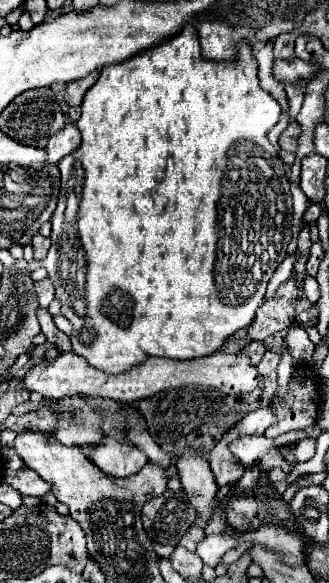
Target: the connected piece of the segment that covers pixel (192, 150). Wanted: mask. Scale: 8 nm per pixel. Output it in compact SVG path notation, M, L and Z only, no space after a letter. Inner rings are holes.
M184 25L178 35L164 39L138 55L100 69L98 81L86 91L80 105L82 115L76 127L82 135L82 143L76 151L66 155L60 163L62 189L58 207L52 215L52 245L42 261L32 261L30 271L44 267L56 287L56 297L62 301L62 315L72 323L72 351L84 357L96 369L108 373L120 373L134 365L140 365L146 357L168 357L168 359L196 359L212 355L226 341L228 335L244 329L252 323L256 309L264 301L266 285L276 267L286 259L290 243L290 221L292 221L292 195L290 181L278 151L268 141L268 131L278 123L282 113L278 101L260 87L256 77L256 59L248 41L240 41L234 47L236 55L232 61L210 61L200 53L200 41L192 25Z

